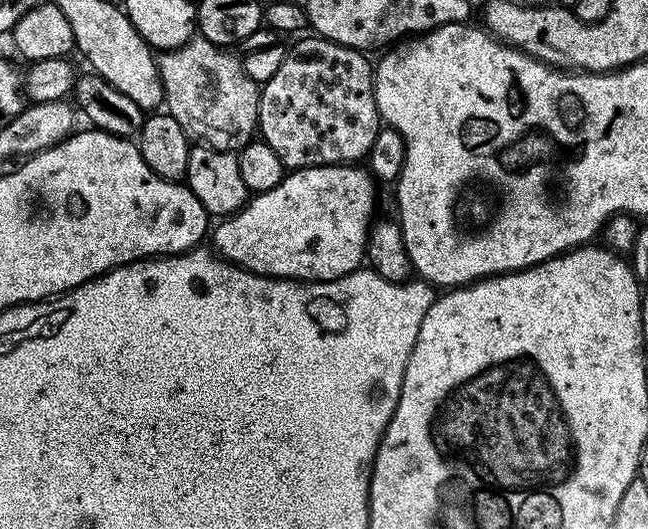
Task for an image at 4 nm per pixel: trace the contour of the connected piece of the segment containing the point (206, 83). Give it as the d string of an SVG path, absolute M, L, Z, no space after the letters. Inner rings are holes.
M197 34L181 48L161 51L158 63L167 115L182 126L189 141L214 150L239 153L252 143L258 132L261 85L246 74L241 57L228 52L231 51Z

